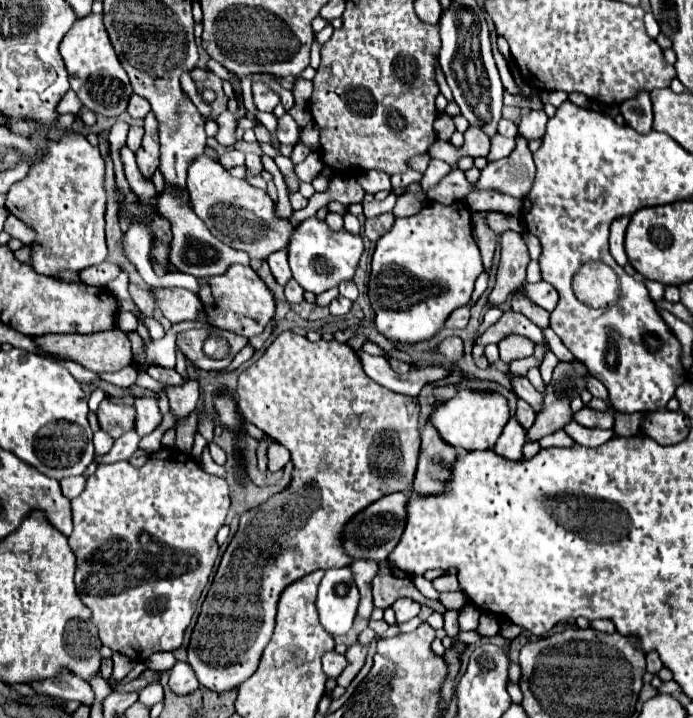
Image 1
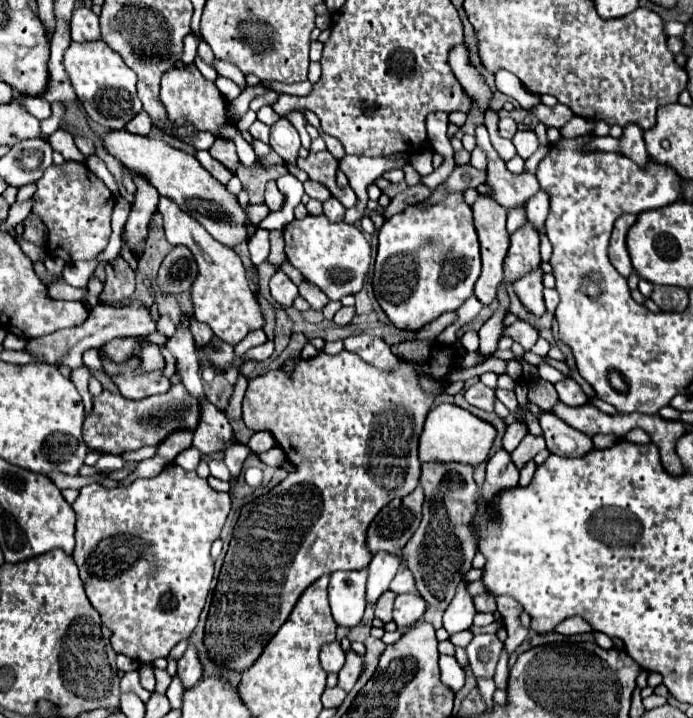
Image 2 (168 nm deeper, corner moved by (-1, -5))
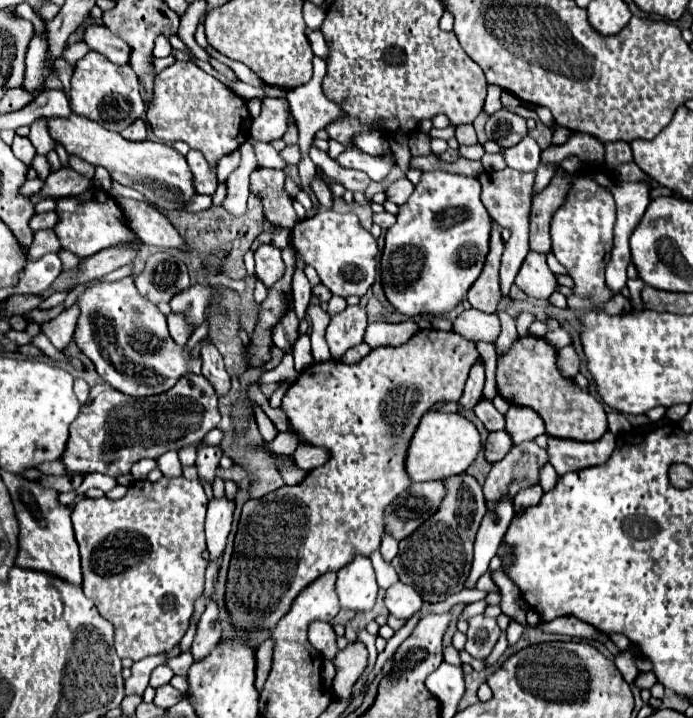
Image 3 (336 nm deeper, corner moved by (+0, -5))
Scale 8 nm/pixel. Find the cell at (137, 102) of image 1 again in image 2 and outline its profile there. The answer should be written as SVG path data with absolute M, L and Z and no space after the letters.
M141 111L139 115L135 115L135 117L127 123L125 129L127 129L129 133L133 133L133 135L149 135L151 127L153 127L151 117L149 117L145 111Z

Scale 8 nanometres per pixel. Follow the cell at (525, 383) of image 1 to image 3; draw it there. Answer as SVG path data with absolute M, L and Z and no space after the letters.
M606 433L602 439L592 443L548 435L548 461L552 463L558 475L564 475L568 471L604 463L614 451L614 443L616 437L612 433Z

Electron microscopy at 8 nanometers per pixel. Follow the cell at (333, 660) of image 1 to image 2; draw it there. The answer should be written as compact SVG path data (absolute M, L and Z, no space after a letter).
M337 639L321 647L321 665L327 673L339 673L343 663L345 663L345 651L341 649L341 643Z

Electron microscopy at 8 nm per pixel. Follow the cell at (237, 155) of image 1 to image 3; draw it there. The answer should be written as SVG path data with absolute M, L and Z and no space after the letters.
M190 149L186 159L188 159L188 165L190 165L192 175L194 175L196 191L212 195L216 191L216 187L218 187L218 173L216 173L216 169L196 149Z

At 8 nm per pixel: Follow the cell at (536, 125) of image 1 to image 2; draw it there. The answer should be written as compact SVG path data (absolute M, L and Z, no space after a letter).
M517 131L513 137L513 145L517 149L517 155L527 161L537 151L539 141L537 141L535 131Z

